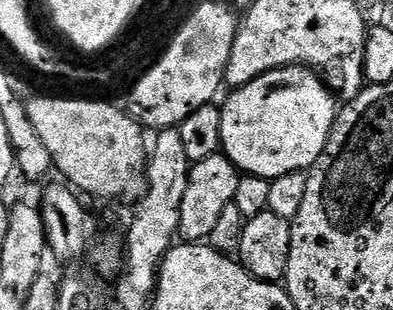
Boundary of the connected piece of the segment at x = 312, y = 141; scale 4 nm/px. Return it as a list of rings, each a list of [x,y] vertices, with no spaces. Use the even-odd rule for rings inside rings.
[[[301,65],[299,66],[284,66],[280,70],[271,70],[266,72],[262,76],[258,76],[254,80],[250,80],[250,84],[245,86],[235,87],[231,91],[232,94],[229,96],[225,102],[222,102],[220,106],[220,115],[222,116],[222,136],[220,137],[220,148],[222,153],[225,154],[229,160],[231,160],[236,169],[240,171],[241,175],[253,174],[259,178],[274,179],[281,178],[287,174],[298,174],[301,172],[307,172],[312,169],[312,165],[318,160],[318,156],[322,156],[322,148],[326,148],[328,143],[328,137],[332,131],[332,125],[336,123],[336,116],[338,113],[338,105],[332,99],[332,94],[315,78],[313,71],[311,69],[305,68]]]

